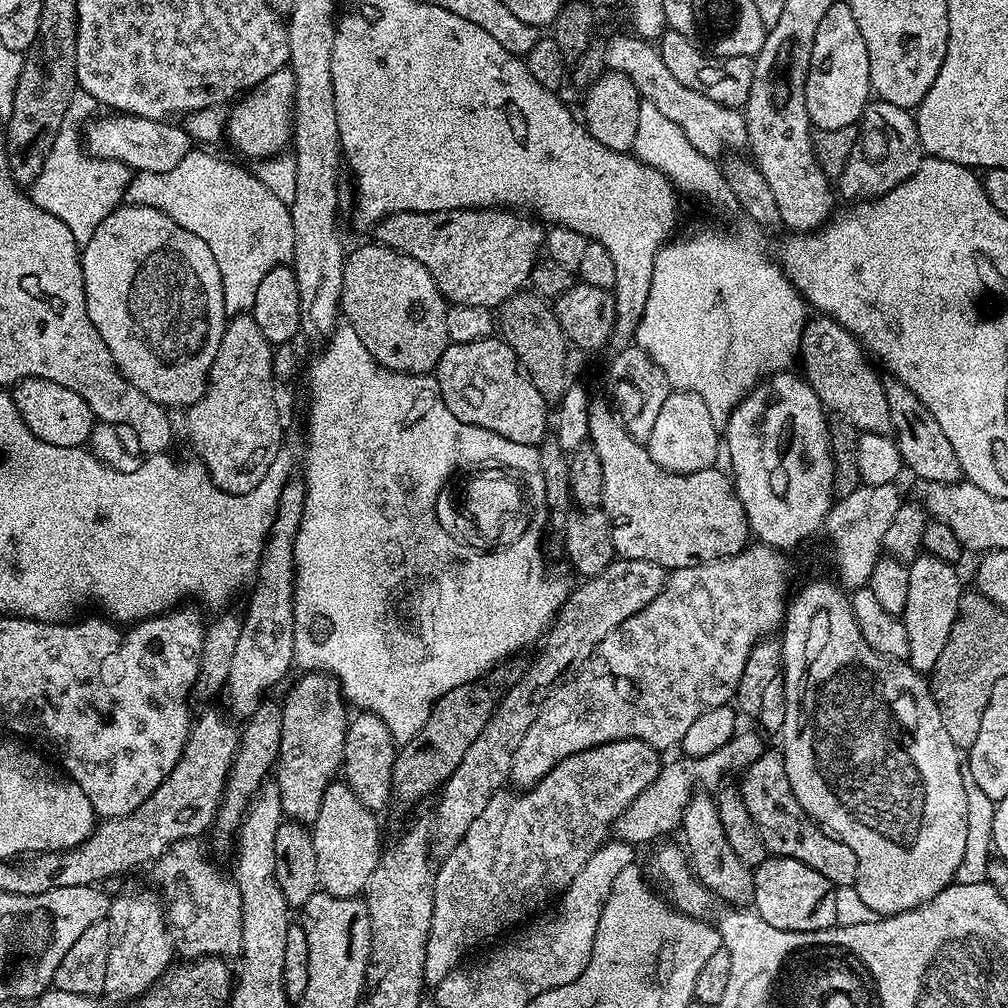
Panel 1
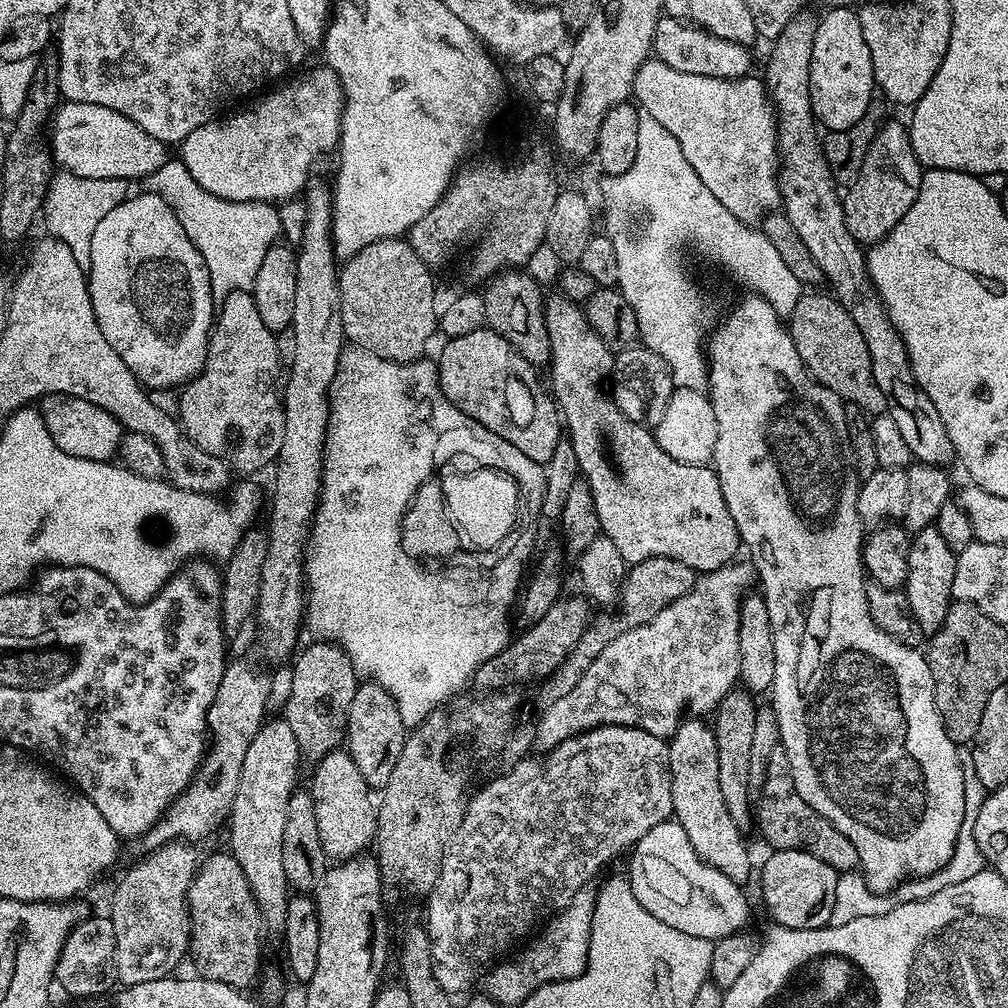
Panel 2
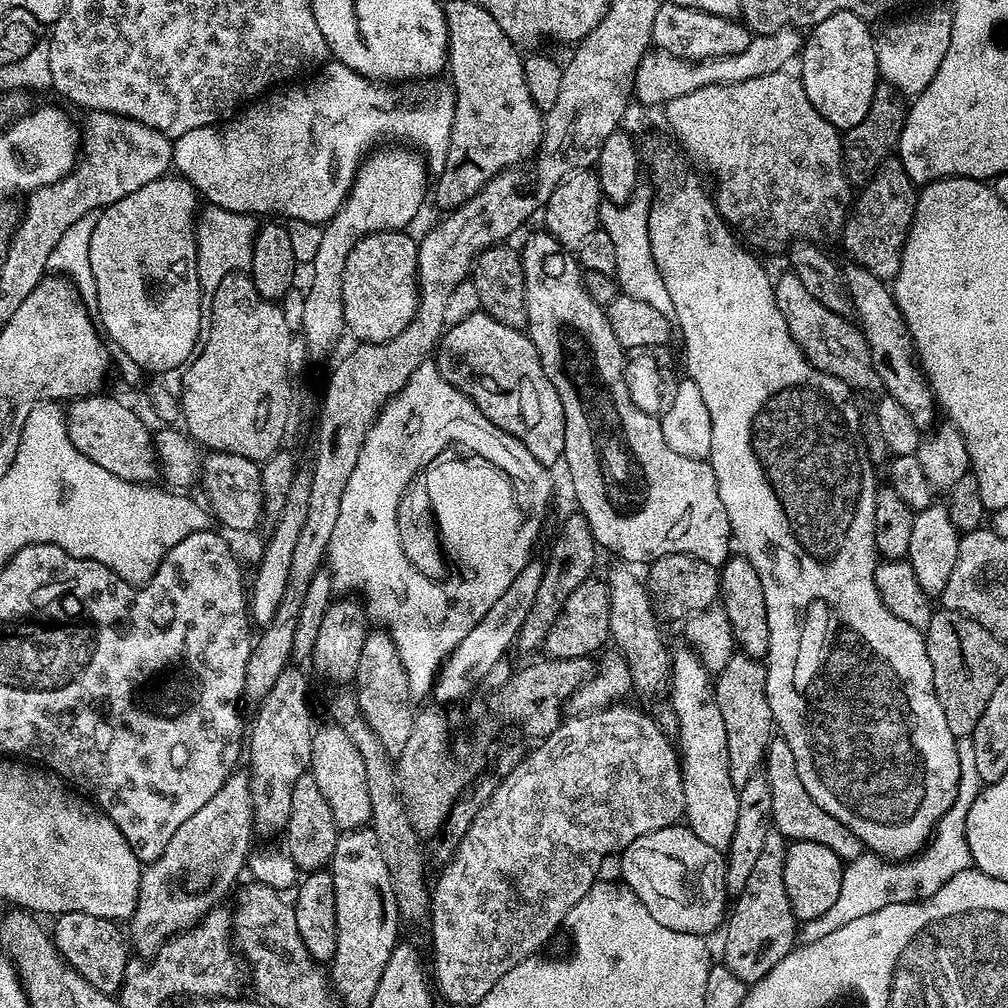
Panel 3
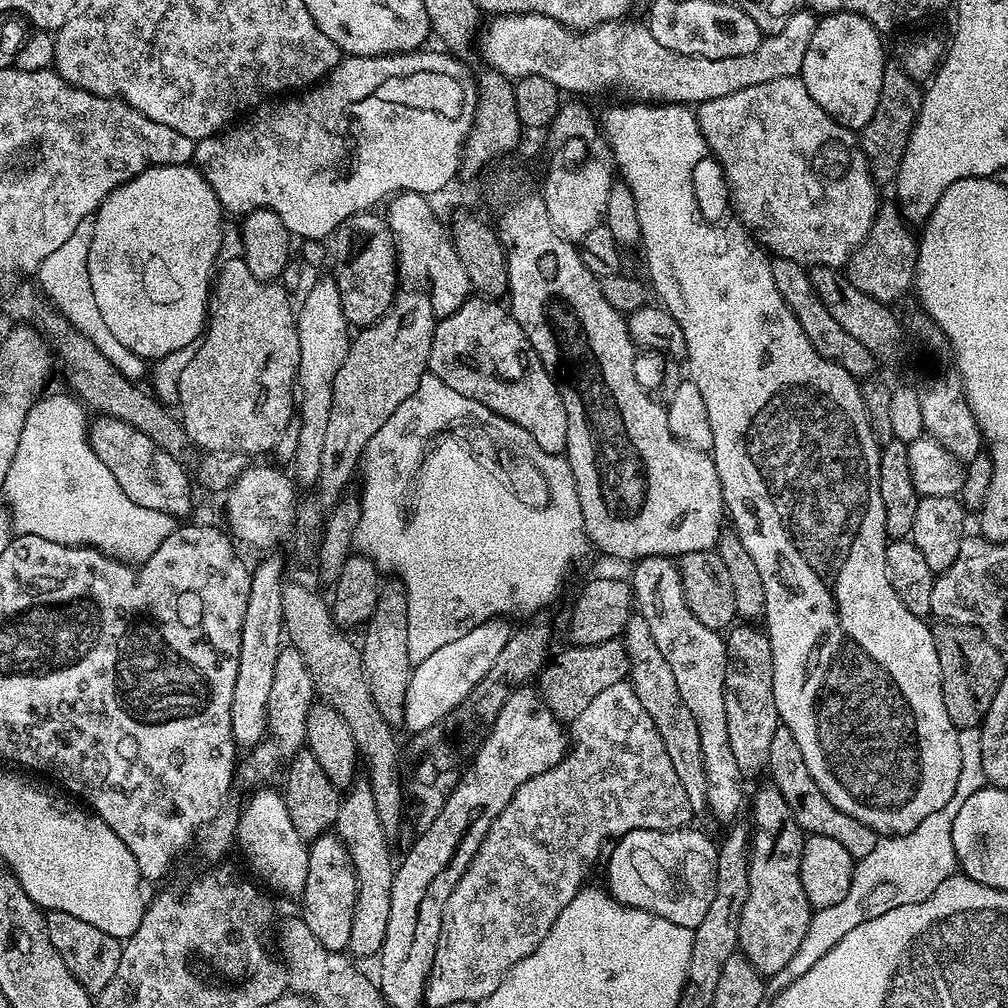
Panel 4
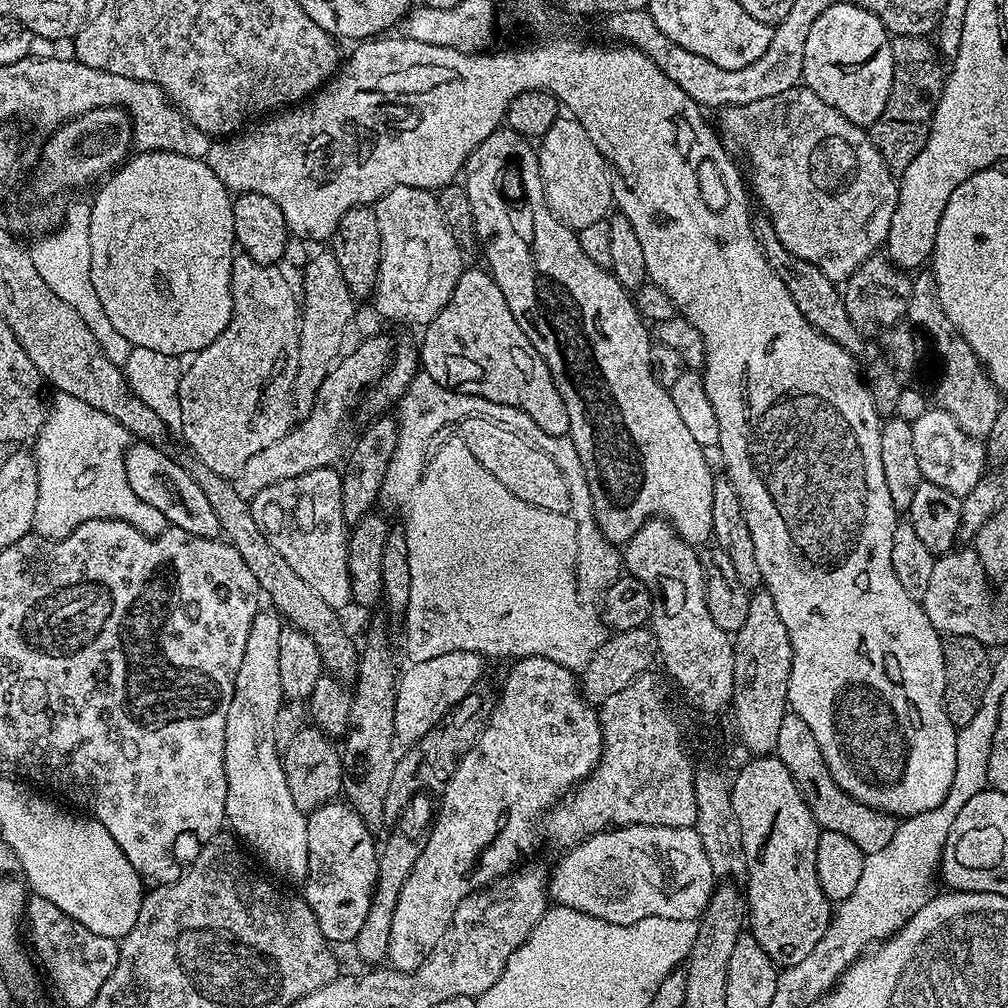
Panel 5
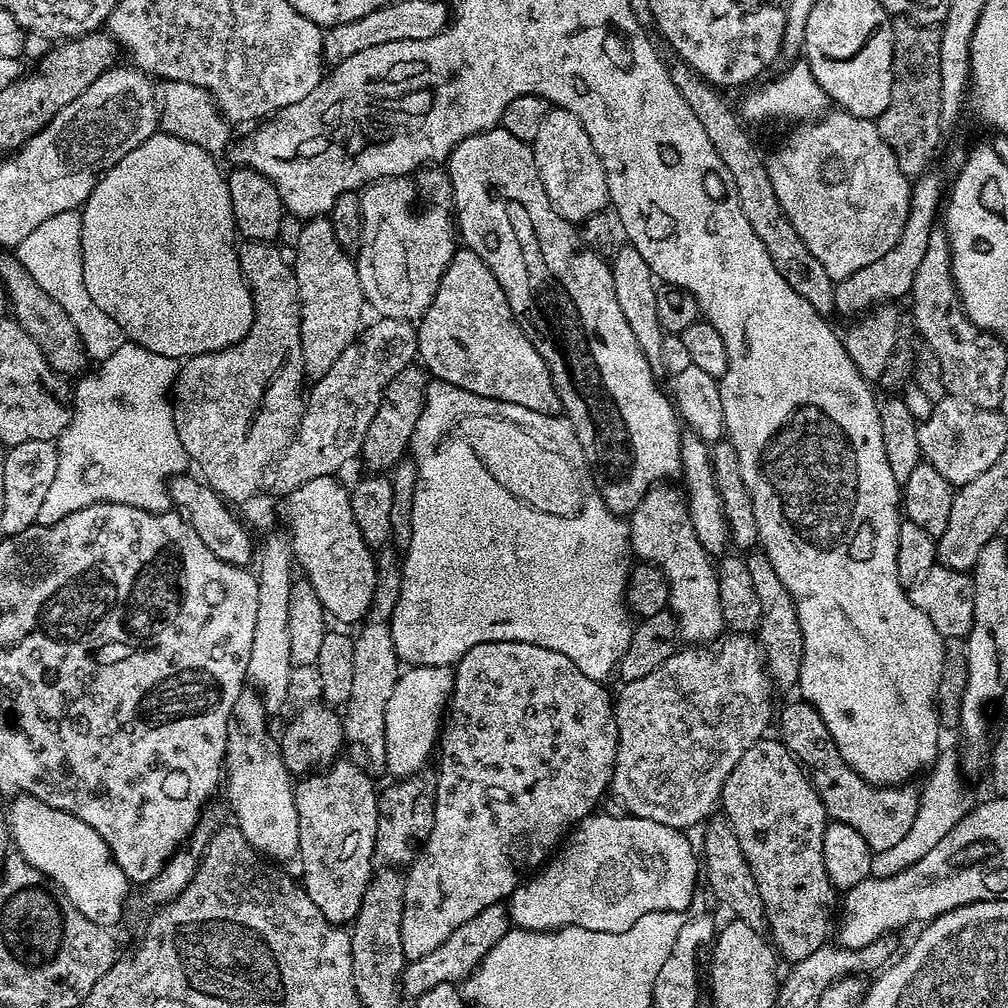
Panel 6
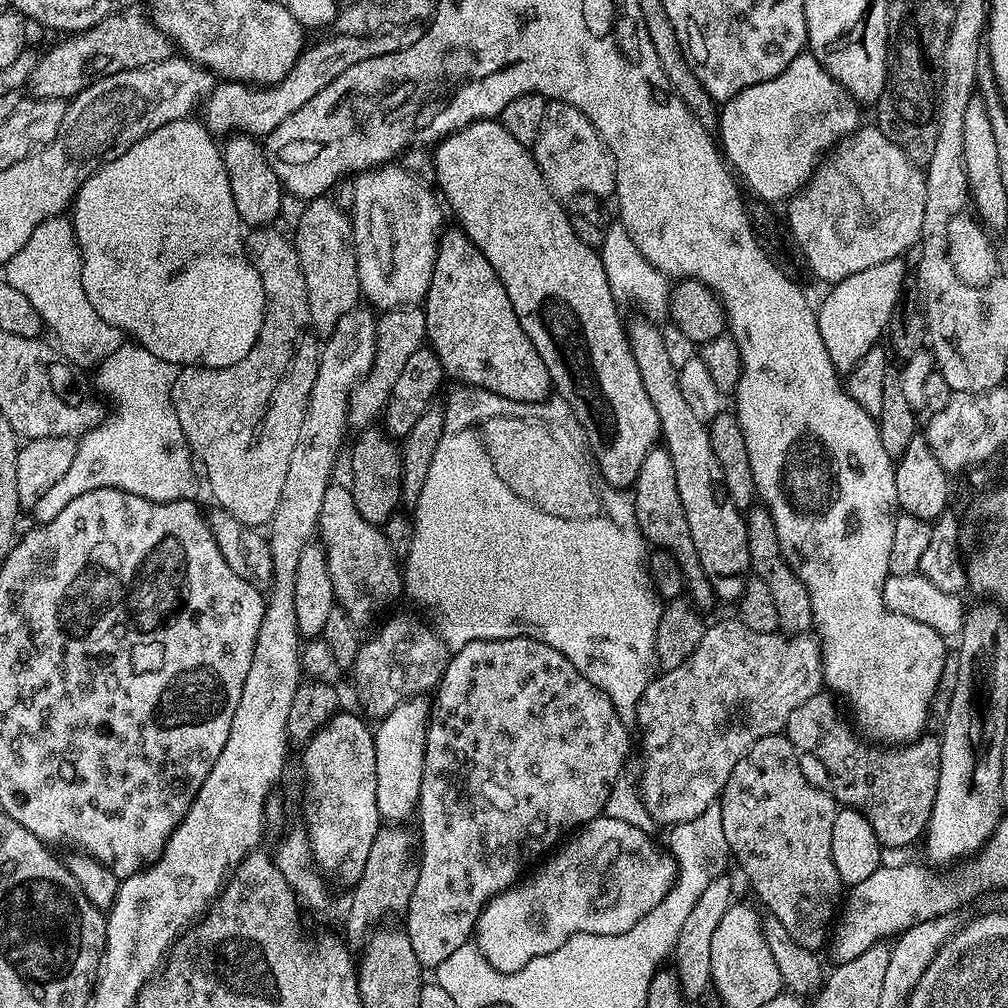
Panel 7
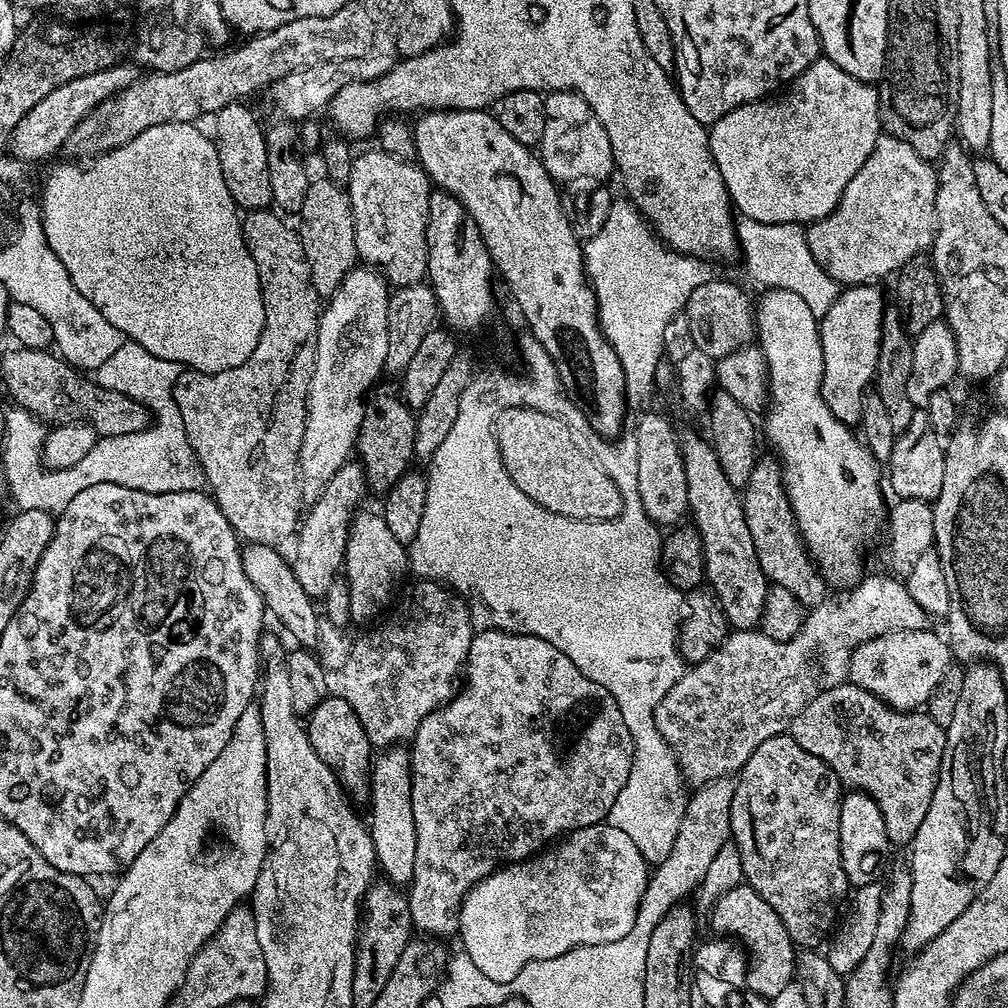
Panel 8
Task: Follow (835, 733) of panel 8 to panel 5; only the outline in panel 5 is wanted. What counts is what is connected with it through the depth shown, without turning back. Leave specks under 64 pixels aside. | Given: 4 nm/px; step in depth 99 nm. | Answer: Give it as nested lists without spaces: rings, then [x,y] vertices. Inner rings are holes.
[[[788,711],[782,718],[774,754],[794,778],[806,806],[810,806],[810,814],[814,814],[821,830],[850,838],[850,842],[854,842],[854,846],[858,846],[858,850],[862,850],[865,856],[882,850],[890,843],[890,838],[894,838],[897,817],[887,816],[870,806],[862,806],[862,802],[850,798],[850,794],[846,794],[846,790],[834,782],[822,758],[822,750],[818,750],[818,742],[814,742],[814,736],[810,734],[810,726],[806,726],[798,714]]]

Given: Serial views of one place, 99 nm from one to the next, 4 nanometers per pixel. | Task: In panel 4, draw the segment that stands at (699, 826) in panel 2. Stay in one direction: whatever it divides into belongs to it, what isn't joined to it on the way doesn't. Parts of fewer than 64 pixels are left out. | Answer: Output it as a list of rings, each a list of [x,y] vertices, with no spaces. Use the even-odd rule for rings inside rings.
[[[646,556],[642,560],[635,561],[633,568],[636,569],[633,570],[632,576],[630,575],[630,583],[638,615],[646,618],[646,626],[650,626],[650,634],[658,645],[658,650],[662,650],[662,658],[666,658],[670,670],[674,670],[674,682],[678,682],[678,694],[682,694],[682,702],[686,702],[690,714],[694,714],[694,722],[698,722],[698,738],[702,740],[702,760],[706,766],[709,811],[718,820],[735,821],[739,817],[736,815],[739,814],[740,807],[743,804],[745,807],[746,796],[744,800],[744,792],[740,789],[742,777],[738,770],[738,761],[734,759],[730,747],[730,733],[726,727],[726,702],[724,701],[724,683],[726,682],[725,637],[717,629],[702,626],[702,622],[698,622],[698,618],[694,618],[682,590],[680,565],[675,559],[666,556]]]

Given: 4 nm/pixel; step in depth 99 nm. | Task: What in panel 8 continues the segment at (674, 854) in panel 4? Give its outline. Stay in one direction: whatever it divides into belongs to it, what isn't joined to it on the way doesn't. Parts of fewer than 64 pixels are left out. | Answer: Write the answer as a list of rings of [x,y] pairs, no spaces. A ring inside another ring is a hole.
[[[606,822],[579,828],[576,832],[567,833],[555,846],[527,860],[505,863],[486,879],[479,880],[464,895],[458,940],[464,943],[461,944],[462,950],[470,962],[474,962],[486,978],[508,984],[535,960],[558,958],[558,954],[566,954],[575,948],[617,943],[620,938],[626,938],[639,914],[649,875],[648,861],[638,854],[638,846],[634,846],[623,830]]]

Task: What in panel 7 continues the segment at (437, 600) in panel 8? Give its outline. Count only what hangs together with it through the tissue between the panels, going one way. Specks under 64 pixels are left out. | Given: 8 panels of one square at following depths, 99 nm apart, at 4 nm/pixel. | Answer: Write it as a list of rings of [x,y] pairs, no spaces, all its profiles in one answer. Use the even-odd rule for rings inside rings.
[[[392,616],[358,650],[350,675],[356,683],[363,715],[383,718],[402,702],[423,697],[439,684],[450,659],[450,649],[435,627],[423,624],[416,616]]]

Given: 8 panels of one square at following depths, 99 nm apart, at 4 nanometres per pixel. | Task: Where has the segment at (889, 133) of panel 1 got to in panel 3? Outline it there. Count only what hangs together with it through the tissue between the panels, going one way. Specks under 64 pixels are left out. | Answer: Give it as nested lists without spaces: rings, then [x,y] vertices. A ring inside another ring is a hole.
[[[898,158],[884,160],[871,180],[859,189],[848,219],[844,221],[842,237],[844,236],[844,248],[848,251],[847,259],[870,270],[870,274],[879,280],[895,280],[900,265],[900,252],[914,218],[917,195],[917,185],[906,174],[902,162]]]

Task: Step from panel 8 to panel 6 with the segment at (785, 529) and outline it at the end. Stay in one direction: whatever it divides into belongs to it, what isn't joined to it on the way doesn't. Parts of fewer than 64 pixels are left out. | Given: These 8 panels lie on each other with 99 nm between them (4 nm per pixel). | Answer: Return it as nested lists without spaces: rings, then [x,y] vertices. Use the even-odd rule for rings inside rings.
[[[762,550],[749,551],[746,563],[750,570],[750,578],[754,582],[754,590],[758,590],[758,602],[762,602],[758,643],[764,654],[768,675],[772,677],[773,685],[777,689],[795,689],[800,683],[804,643],[802,626],[798,626],[798,610],[794,606],[794,598],[790,598],[790,590],[782,586],[782,578],[778,578],[774,566],[770,566],[770,558]]]

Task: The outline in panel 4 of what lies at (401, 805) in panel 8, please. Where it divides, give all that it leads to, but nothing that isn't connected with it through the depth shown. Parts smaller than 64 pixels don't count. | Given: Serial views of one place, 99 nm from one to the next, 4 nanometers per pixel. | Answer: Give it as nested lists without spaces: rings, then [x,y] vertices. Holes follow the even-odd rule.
[[[504,618],[482,622],[462,638],[454,638],[454,642],[434,650],[430,658],[413,667],[410,686],[406,686],[403,723],[405,729],[409,728],[409,733],[424,732],[430,726],[445,720],[468,697],[470,690],[474,690],[474,686],[478,686],[478,682],[486,678],[490,666],[498,662],[498,654],[502,654],[514,631],[513,625],[507,623],[511,624]]]

